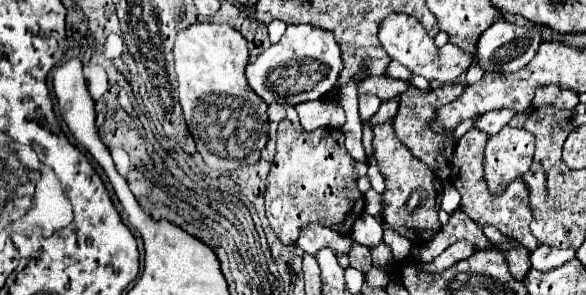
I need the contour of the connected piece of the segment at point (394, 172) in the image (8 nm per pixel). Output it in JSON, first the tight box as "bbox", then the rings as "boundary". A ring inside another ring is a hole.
{"bbox":[371,121,443,243],"boundary":[[[387,121],[385,125],[377,125],[373,129],[371,145],[373,145],[373,159],[377,161],[379,173],[385,179],[385,191],[381,195],[383,199],[381,221],[387,223],[401,237],[407,237],[411,243],[433,237],[441,229],[437,211],[441,205],[439,195],[441,195],[443,183],[439,181],[439,177],[423,161],[413,157],[413,153],[409,153],[409,149],[401,145],[401,141],[397,141],[391,121]]]}

